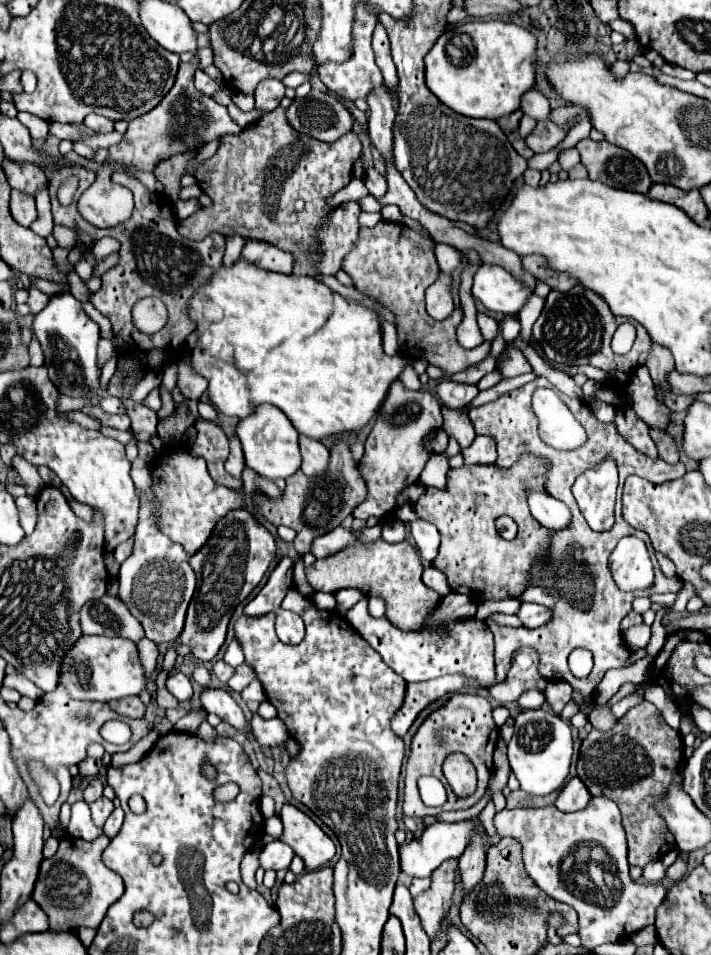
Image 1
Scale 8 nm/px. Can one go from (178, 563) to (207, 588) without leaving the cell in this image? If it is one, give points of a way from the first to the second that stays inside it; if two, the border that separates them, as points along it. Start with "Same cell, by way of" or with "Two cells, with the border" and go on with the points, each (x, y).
Two cells, with the border (177, 641), (182, 633), (187, 609), (190, 600), (194, 597), (197, 586), (195, 572), (192, 570), (192, 566), (190, 566), (189, 557)

